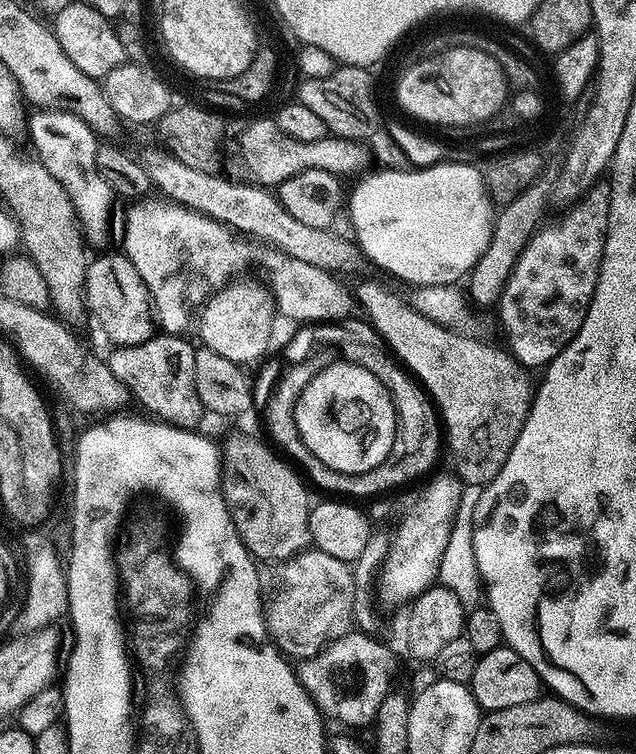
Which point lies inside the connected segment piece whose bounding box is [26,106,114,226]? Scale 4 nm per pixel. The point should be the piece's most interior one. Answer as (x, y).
(65, 144)

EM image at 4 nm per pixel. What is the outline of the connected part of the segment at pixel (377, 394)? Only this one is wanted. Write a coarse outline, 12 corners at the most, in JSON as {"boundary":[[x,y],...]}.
{"boundary":[[337,359],[296,402],[298,433],[342,474],[388,459],[396,408]]}

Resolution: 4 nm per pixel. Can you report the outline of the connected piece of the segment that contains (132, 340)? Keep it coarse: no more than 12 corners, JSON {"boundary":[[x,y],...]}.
{"boundary":[[124,253],[89,261],[85,298],[111,345],[154,334],[148,288]]}

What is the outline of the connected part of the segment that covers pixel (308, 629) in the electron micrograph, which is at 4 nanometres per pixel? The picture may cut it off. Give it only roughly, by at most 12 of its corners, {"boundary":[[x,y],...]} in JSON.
{"boundary":[[310,550],[266,580],[276,647],[309,660],[353,631],[345,561]]}

